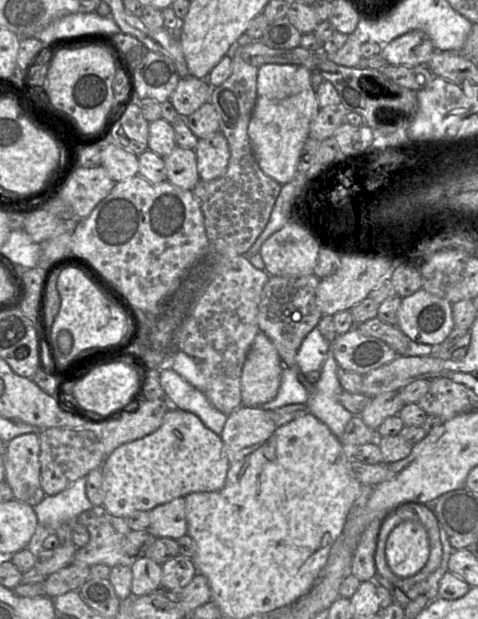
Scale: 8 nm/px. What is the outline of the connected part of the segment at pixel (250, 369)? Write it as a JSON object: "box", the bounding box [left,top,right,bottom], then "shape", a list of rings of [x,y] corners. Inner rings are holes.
{"box":[242,331,283,407],"shape":[[[259,331],[254,337],[242,367],[242,406],[255,407],[272,400],[278,392],[282,371],[283,363],[276,347],[265,333]]]}

